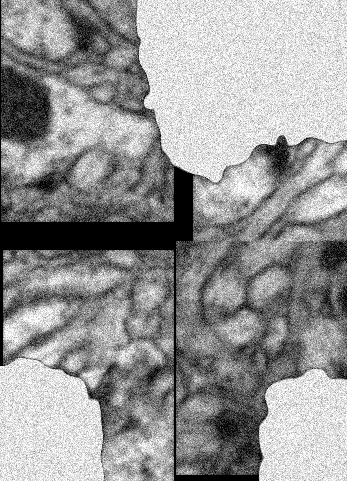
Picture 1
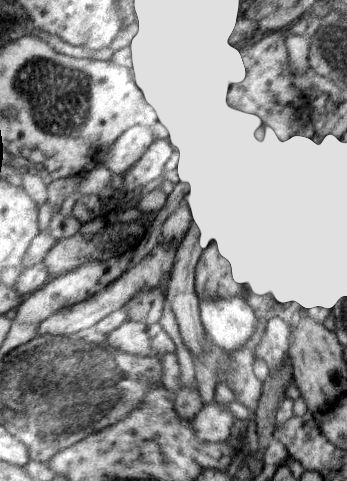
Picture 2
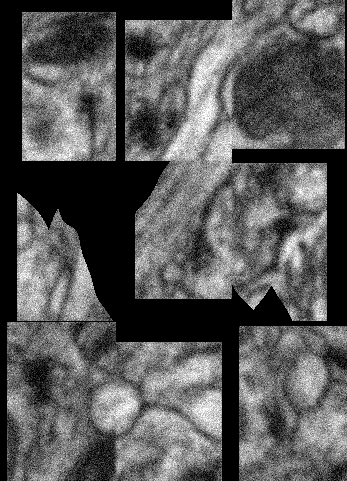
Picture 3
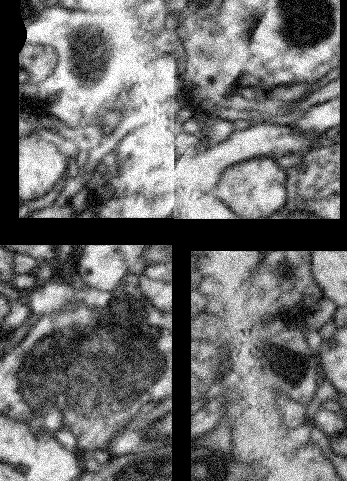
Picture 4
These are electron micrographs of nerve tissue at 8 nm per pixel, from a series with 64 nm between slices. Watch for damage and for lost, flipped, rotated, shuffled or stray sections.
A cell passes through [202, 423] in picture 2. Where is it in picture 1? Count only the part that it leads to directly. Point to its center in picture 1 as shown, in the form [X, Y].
[201, 407]

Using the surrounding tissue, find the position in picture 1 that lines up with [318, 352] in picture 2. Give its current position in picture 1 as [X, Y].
[318, 340]

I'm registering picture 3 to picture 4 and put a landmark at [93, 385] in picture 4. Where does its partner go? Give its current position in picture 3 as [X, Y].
[315, 126]

